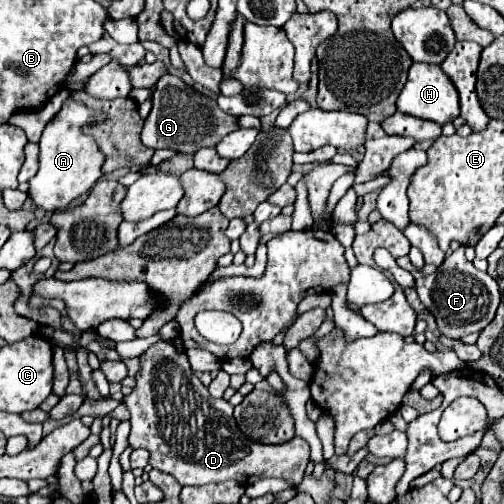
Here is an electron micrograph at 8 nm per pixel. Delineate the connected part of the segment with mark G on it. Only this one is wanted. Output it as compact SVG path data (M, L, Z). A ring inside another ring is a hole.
M163 75L153 93L153 109L145 119L141 141L151 149L175 149L179 153L195 153L203 147L215 147L227 133L237 129L237 119L223 113L213 99L203 97L175 75Z

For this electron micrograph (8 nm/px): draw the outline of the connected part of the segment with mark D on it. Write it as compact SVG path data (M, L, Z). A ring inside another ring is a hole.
M159 341L151 345L141 357L139 373L135 375L135 389L131 395L123 399L125 407L131 413L131 433L129 433L129 445L133 449L147 449L151 453L149 465L153 469L165 471L173 475L181 485L207 485L207 483L219 483L219 481L239 481L239 485L249 487L259 479L277 477L285 479L293 485L293 489L299 489L305 469L309 465L309 443L301 437L293 437L289 443L283 445L261 445L251 439L247 439L233 419L233 405L223 399L209 401L209 391L203 387L203 383L193 377L189 359L185 351L177 351L171 341Z

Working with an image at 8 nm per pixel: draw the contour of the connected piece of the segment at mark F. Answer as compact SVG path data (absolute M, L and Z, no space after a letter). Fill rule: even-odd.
M399 257L397 263L411 271L411 275L415 277L415 289L417 295L421 299L421 303L427 307L429 313L433 313L437 327L441 331L441 335L449 337L449 339L461 339L469 333L481 331L485 325L489 325L495 317L495 311L499 307L499 285L497 281L487 275L481 273L473 267L473 263L441 263L439 267L439 277L423 277L421 269L415 269L407 257Z

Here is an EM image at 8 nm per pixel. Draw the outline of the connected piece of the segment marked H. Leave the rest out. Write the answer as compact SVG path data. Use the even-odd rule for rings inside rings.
M413 63L409 67L407 83L397 97L397 111L443 125L447 121L453 121L455 117L459 117L459 95L457 95L457 89L453 87L451 79L441 71L441 67Z

